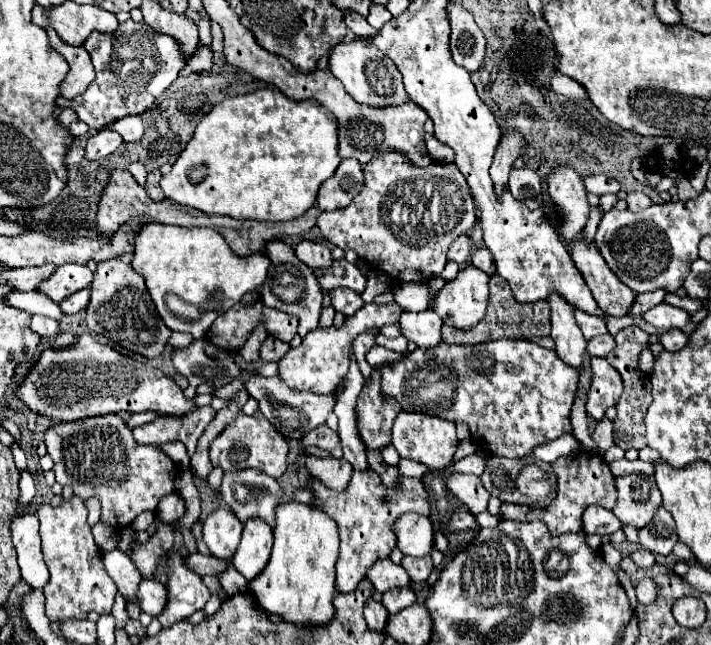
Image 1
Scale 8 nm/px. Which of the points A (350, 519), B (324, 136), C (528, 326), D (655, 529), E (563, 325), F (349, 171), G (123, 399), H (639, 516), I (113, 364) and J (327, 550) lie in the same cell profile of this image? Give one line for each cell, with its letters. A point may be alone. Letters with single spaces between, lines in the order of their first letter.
A
B
C
D
E
F
G I
H
J

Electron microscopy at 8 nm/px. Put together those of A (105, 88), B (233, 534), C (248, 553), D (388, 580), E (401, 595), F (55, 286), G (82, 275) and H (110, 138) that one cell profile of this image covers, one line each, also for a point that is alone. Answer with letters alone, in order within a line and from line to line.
A
B
C
D
E
F G
H

